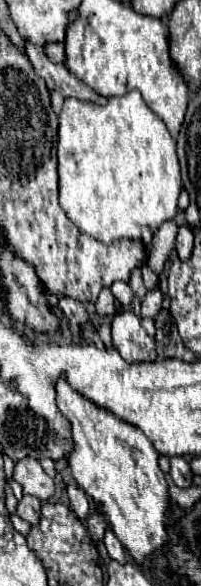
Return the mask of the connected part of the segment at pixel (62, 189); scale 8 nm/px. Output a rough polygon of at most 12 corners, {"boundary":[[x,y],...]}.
{"boundary":[[138,90],[66,98],[60,206],[100,242],[176,216],[176,142]]}

